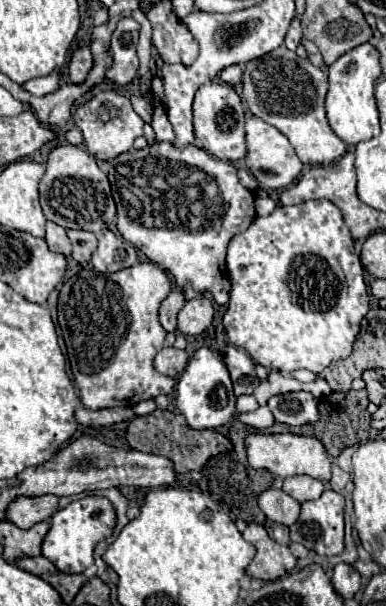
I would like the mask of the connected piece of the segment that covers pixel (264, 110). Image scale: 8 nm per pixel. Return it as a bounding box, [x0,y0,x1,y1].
[243,46,345,164]

